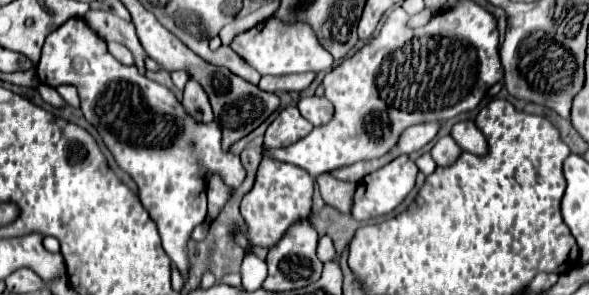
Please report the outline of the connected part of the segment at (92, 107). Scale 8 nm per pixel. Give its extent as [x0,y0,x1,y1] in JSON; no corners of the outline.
[36,18,245,278]

